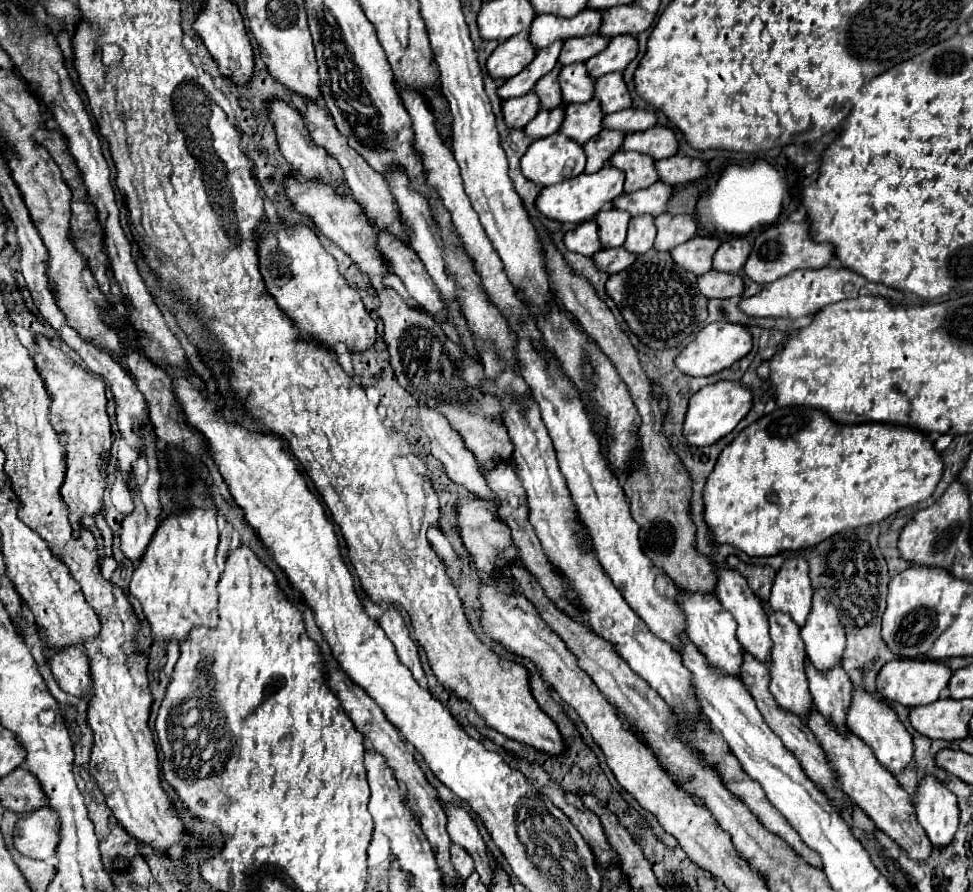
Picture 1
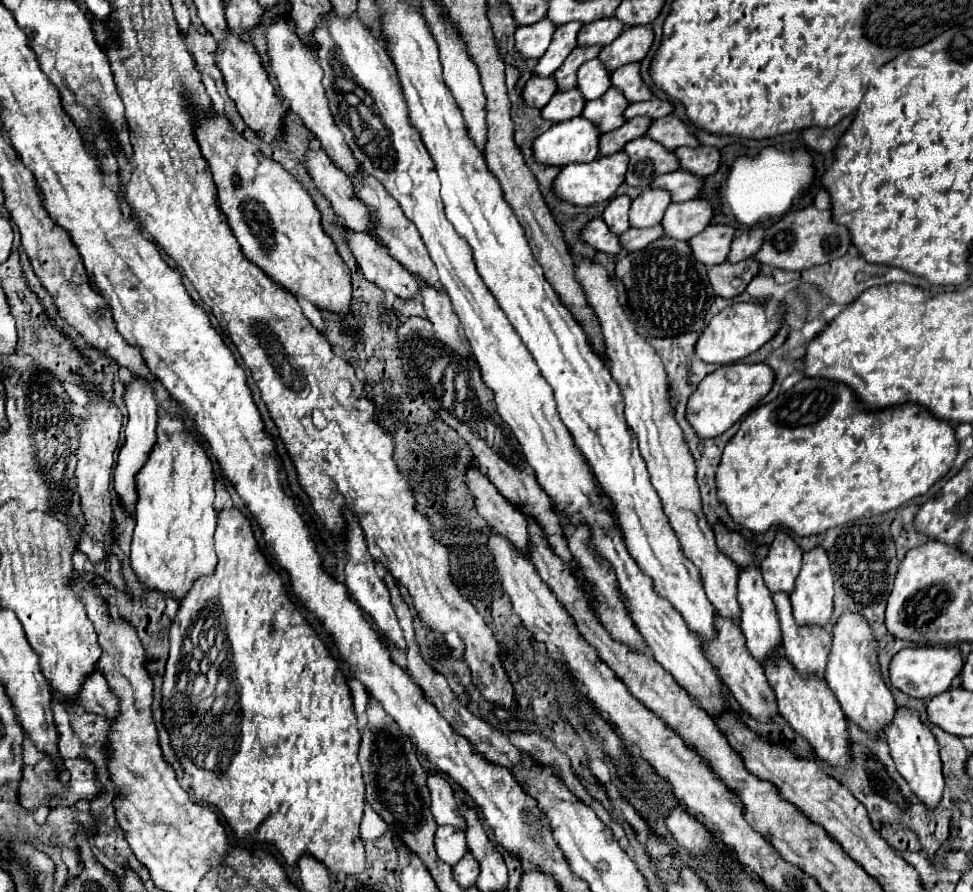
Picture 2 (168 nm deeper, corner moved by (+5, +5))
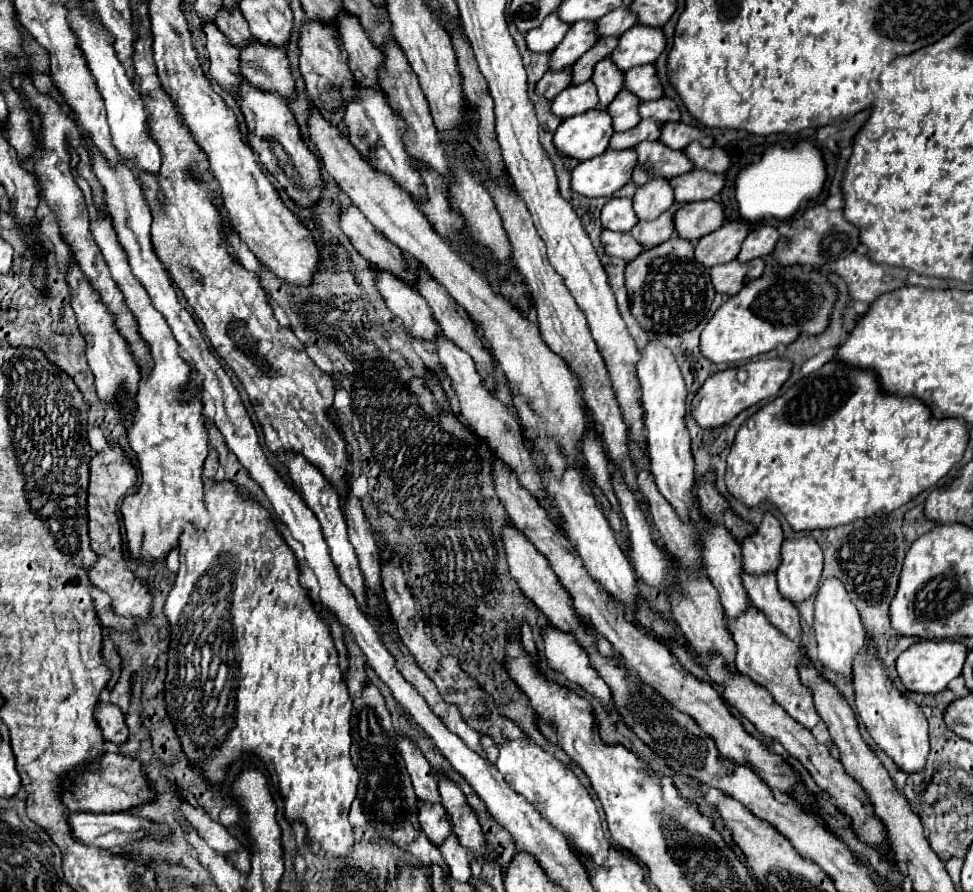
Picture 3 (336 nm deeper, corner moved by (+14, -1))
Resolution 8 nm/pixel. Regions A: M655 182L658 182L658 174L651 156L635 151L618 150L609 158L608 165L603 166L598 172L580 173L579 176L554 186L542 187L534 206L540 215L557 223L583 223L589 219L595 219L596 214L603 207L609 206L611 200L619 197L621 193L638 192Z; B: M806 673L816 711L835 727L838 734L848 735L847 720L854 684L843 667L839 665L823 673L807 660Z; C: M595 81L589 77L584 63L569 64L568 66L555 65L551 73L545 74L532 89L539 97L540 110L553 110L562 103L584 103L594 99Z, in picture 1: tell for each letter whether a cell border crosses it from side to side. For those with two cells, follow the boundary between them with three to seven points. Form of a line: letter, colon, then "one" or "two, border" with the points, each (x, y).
A: two, border (608, 165), (616, 167), (624, 174), (624, 192)
B: one
C: two, border (561, 67), (556, 76), (559, 93), (563, 102)

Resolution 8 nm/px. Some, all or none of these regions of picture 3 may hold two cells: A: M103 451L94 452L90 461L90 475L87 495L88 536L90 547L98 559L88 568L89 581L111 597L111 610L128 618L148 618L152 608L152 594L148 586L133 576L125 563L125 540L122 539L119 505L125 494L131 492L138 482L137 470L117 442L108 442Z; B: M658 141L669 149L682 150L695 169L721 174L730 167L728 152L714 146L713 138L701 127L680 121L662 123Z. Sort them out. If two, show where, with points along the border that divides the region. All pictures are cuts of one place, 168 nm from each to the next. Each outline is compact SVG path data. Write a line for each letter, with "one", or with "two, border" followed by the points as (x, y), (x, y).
A: one
B: two, border (713, 146), (705, 147), (697, 141), (691, 141), (681, 149)

